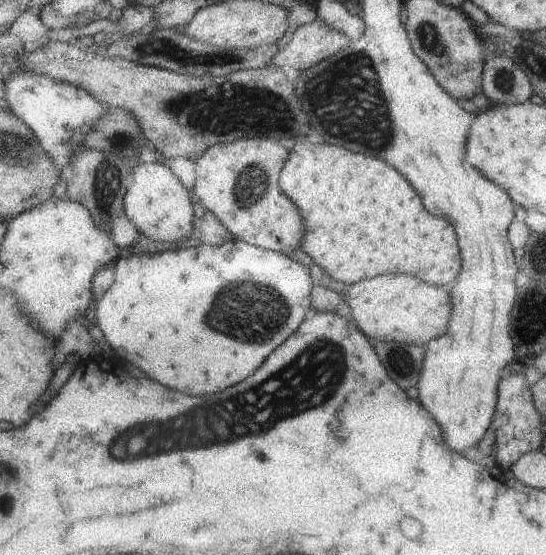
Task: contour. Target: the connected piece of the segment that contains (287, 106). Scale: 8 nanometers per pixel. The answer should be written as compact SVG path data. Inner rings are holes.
M48 41L34 52L25 52L23 66L32 73L83 88L109 108L131 112L145 138L168 159L184 157L195 161L217 144L256 137L289 140L309 136L311 132L309 116L301 108L294 83L274 64L221 77L201 78L107 54L85 52L79 44L71 46Z

